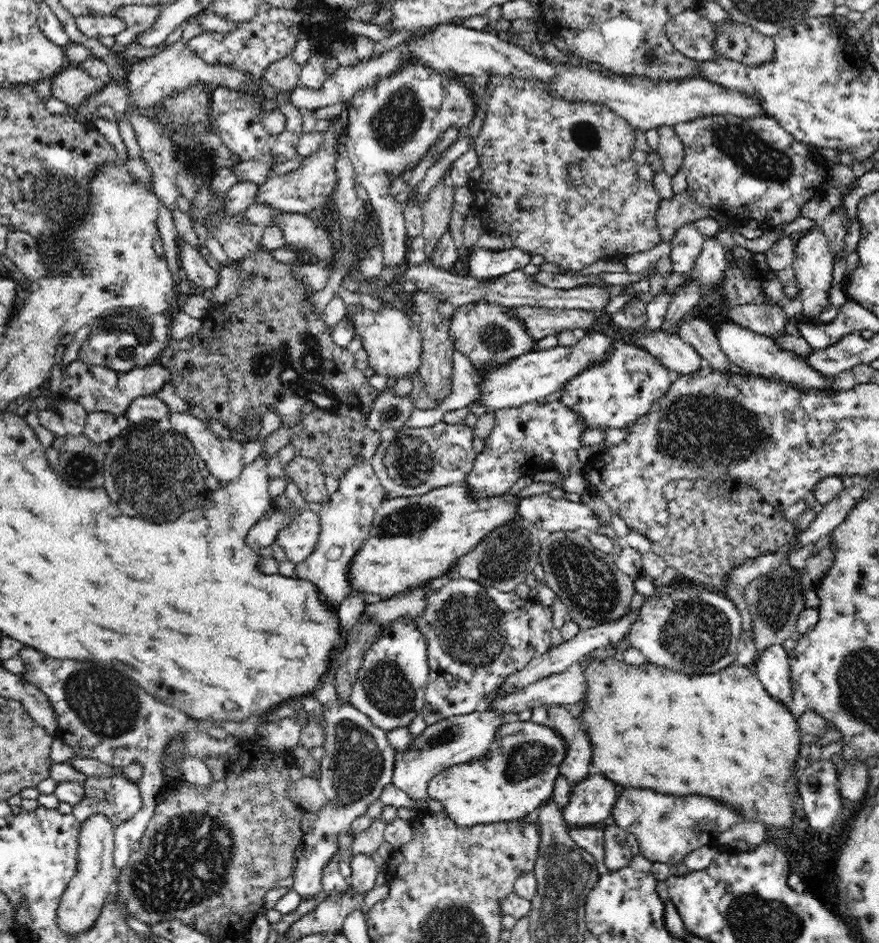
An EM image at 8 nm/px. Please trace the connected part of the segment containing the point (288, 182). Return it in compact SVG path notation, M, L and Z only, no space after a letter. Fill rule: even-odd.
M344 108L344 110L340 110L339 115L332 116L329 119L329 131L320 134L321 147L310 157L302 158L302 164L295 171L285 175L270 176L270 178L266 179L266 182L260 183L256 191L257 197L255 202L278 208L278 210L284 212L302 213L303 215L318 207L320 203L323 203L323 200L332 193L337 183L337 140L346 134L348 113L348 108Z

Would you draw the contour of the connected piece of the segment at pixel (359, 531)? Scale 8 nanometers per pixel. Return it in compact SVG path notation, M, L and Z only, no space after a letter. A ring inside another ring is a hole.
M371 461L355 464L339 478L338 491L332 494L330 504L323 505L319 512L321 531L316 548L304 563L295 564L296 578L314 581L322 597L337 605L352 591L348 566L352 557L364 544L371 531L372 521L387 493L380 484Z

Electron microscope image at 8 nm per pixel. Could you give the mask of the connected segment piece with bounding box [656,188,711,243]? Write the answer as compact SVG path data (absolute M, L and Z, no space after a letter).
M690 188L683 193L674 193L672 198L660 199L656 222L663 242L668 243L683 224L697 223L702 218L708 218L710 210L710 207L696 202Z

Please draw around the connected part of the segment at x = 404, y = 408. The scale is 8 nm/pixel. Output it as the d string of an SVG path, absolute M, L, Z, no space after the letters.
M386 389L378 400L372 402L364 427L379 433L384 428L399 432L414 412L414 400L410 396L396 396L393 390Z

